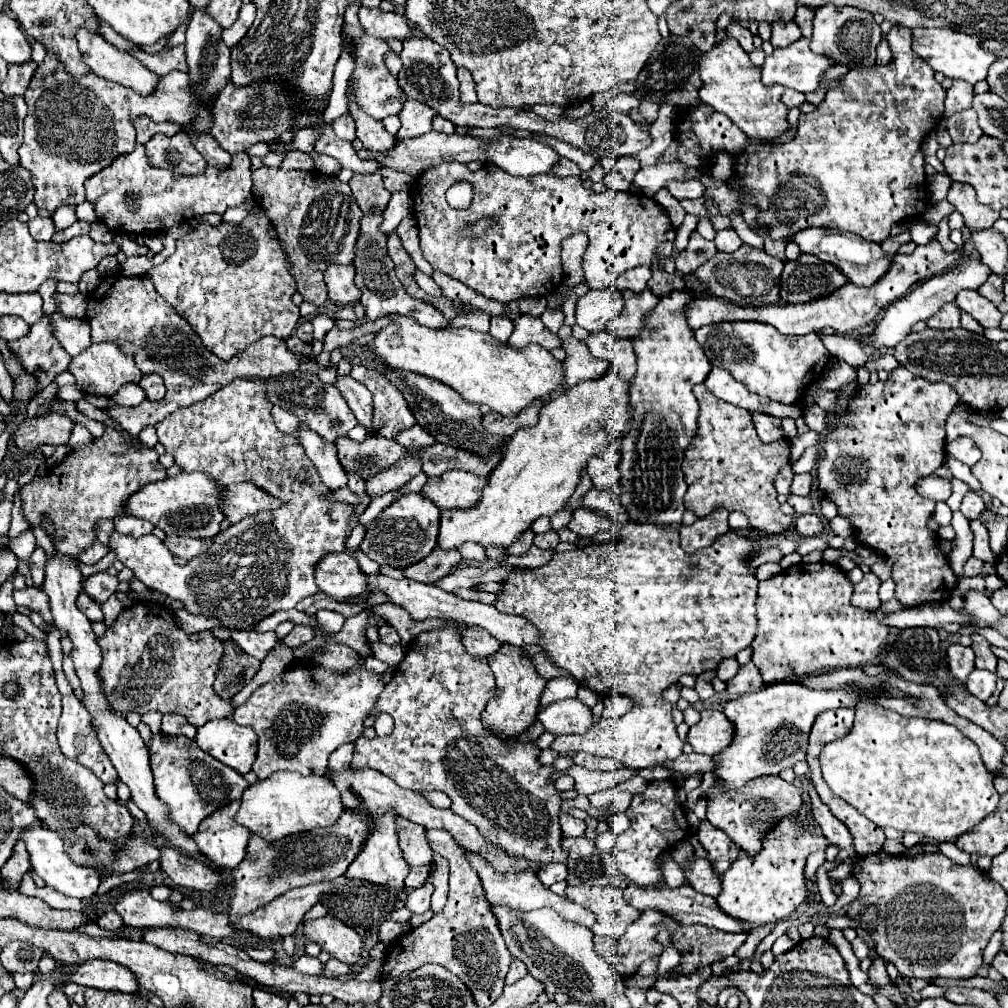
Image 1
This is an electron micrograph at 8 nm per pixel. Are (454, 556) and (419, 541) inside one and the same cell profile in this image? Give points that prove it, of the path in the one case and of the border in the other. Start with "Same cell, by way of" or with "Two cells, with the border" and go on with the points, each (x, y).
Two cells, with the border (402, 569), (422, 561), (437, 547)

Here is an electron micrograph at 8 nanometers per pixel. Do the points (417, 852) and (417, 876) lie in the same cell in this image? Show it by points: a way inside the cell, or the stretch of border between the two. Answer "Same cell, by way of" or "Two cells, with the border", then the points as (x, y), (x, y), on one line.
Two cells, with the border (410, 864), (423, 867), (427, 866), (430, 869), (429, 880), (427, 881), (427, 883)

